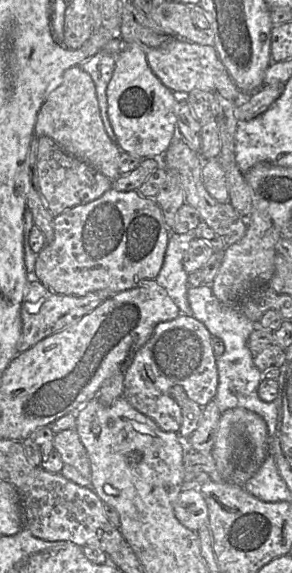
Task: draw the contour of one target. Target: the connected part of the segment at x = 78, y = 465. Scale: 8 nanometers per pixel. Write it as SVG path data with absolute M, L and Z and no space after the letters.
M75 429L55 434L53 446L65 465L72 466L85 478L91 477L91 465L87 451Z

